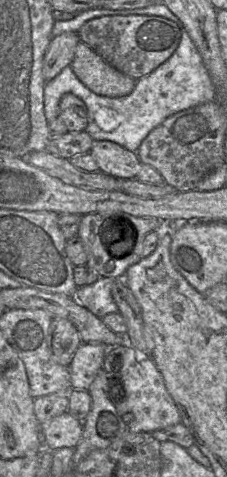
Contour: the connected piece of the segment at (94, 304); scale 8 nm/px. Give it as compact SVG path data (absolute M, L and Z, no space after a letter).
M99 277L93 284L77 287L74 300L99 318L117 313L119 310L111 294L114 282L115 278Z

